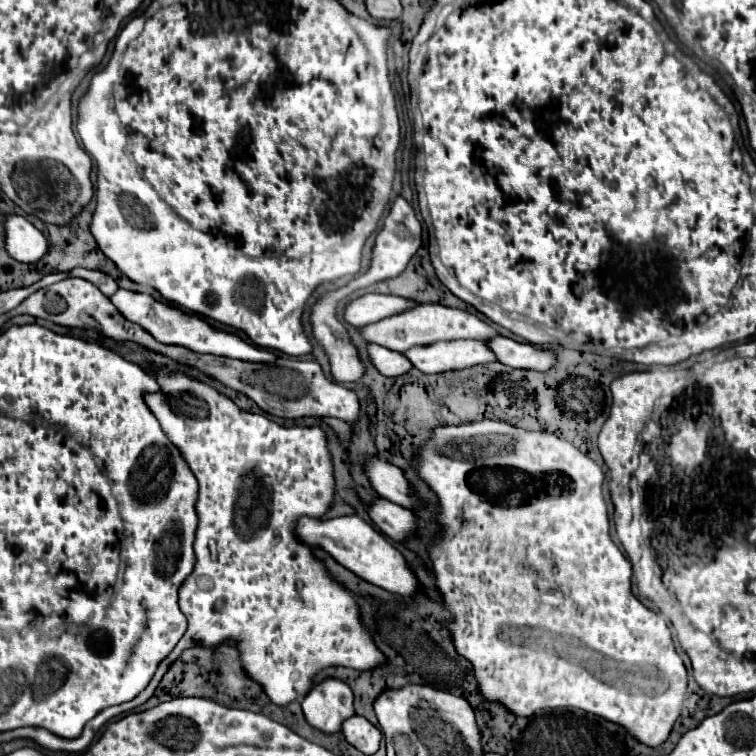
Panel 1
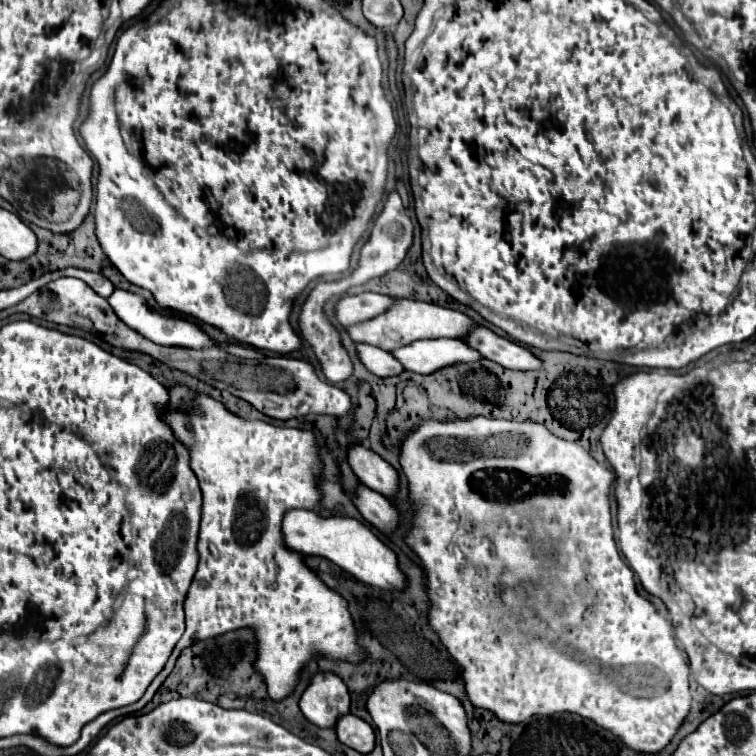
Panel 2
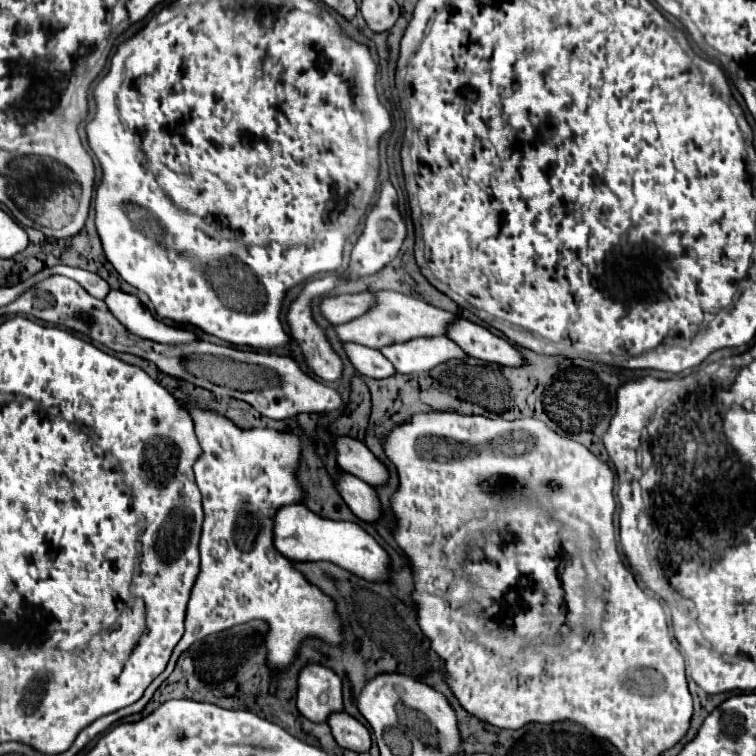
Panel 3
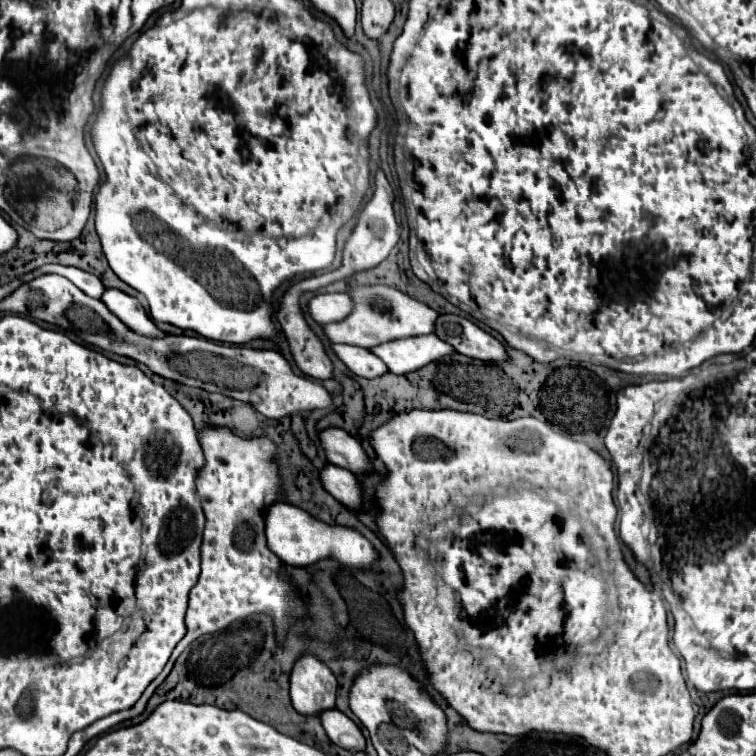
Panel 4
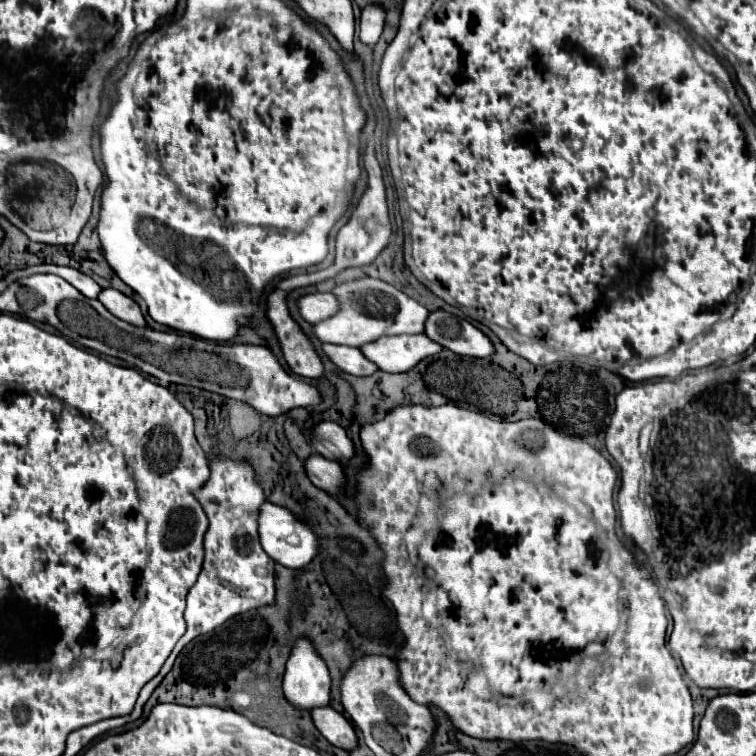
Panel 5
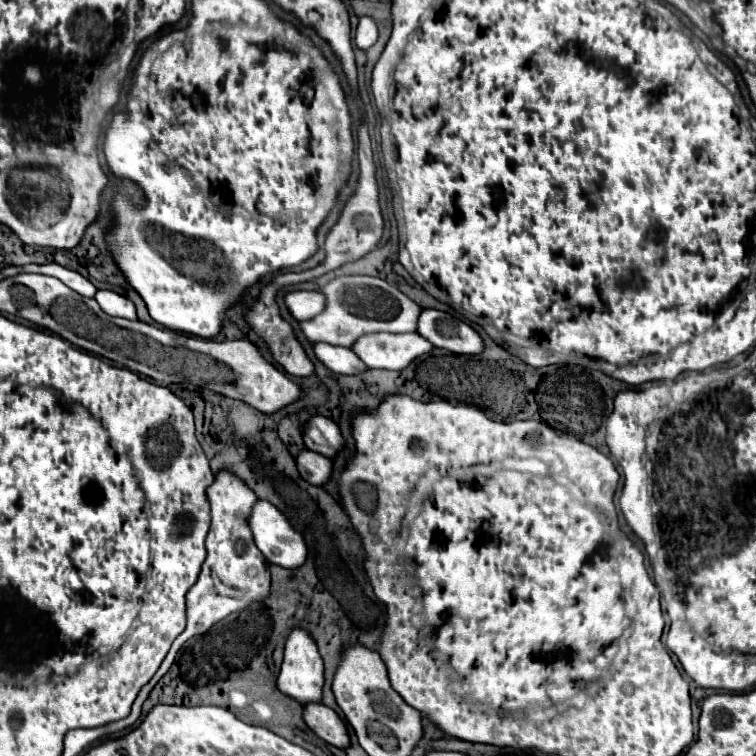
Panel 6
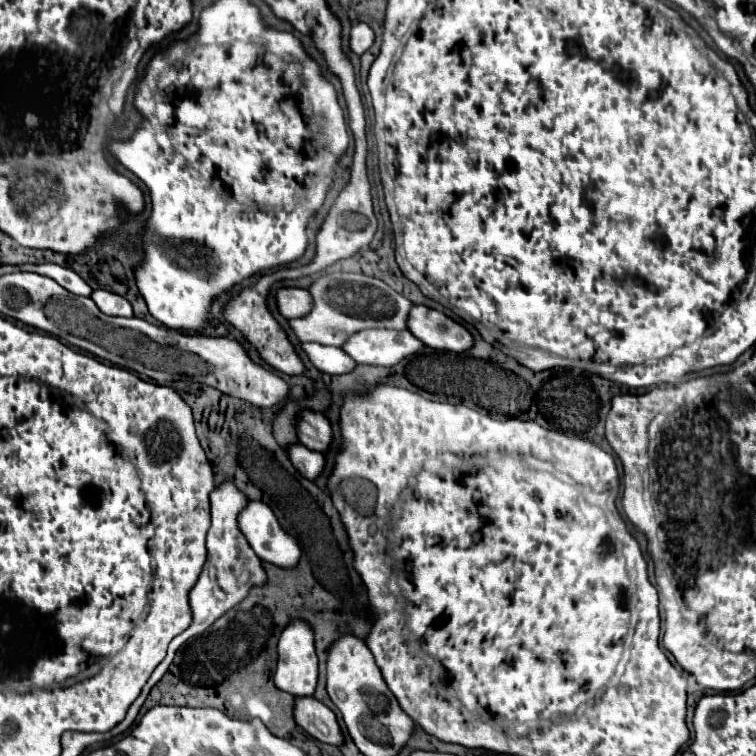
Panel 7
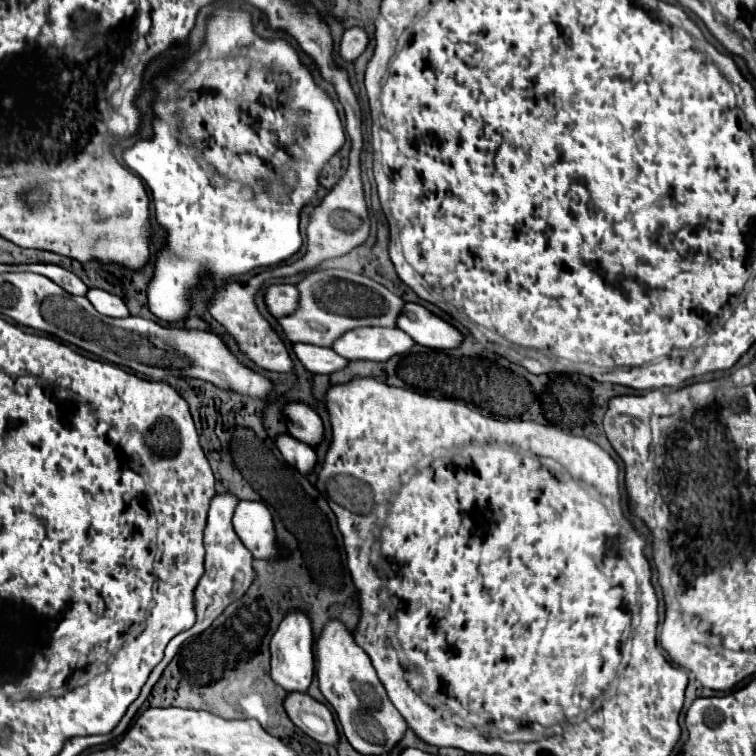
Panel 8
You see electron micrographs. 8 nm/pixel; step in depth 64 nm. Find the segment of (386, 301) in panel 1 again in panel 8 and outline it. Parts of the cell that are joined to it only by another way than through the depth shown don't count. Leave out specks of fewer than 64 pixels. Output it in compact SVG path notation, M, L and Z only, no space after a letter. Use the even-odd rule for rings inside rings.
M290 284L268 286L264 292L264 304L274 318L288 316L290 312L294 312L294 308L298 304L298 292Z

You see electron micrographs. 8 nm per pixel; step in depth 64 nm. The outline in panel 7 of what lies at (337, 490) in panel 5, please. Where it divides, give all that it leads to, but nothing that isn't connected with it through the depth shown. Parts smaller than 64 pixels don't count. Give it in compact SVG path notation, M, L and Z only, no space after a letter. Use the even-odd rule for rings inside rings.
M300 442L290 444L286 452L288 452L288 458L292 460L292 466L308 480L314 480L324 468L324 456L320 452L304 448L304 444Z

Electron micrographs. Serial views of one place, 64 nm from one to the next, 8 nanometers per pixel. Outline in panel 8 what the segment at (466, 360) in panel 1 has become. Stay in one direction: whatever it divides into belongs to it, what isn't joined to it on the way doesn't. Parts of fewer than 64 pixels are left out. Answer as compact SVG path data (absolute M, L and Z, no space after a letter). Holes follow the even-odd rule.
M356 328L346 332L330 348L346 360L384 362L396 354L404 354L414 340L398 328Z

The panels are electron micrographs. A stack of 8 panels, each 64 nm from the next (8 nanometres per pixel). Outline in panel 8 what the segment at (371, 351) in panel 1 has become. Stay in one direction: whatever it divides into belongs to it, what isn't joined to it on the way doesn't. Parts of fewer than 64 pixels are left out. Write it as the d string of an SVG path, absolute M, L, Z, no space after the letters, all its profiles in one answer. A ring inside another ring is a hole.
M292 344L292 352L300 360L300 364L312 374L330 374L342 370L348 364L348 360L338 356L332 348L312 344Z

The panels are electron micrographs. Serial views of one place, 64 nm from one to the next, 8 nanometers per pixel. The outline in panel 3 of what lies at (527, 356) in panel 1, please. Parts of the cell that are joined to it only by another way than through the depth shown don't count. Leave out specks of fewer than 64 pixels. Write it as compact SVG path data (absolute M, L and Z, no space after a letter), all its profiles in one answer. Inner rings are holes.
M456 318L452 322L452 328L448 328L446 332L446 338L454 340L454 344L458 344L472 358L502 364L502 366L524 364L524 358L508 340L492 334L490 330L466 318Z

